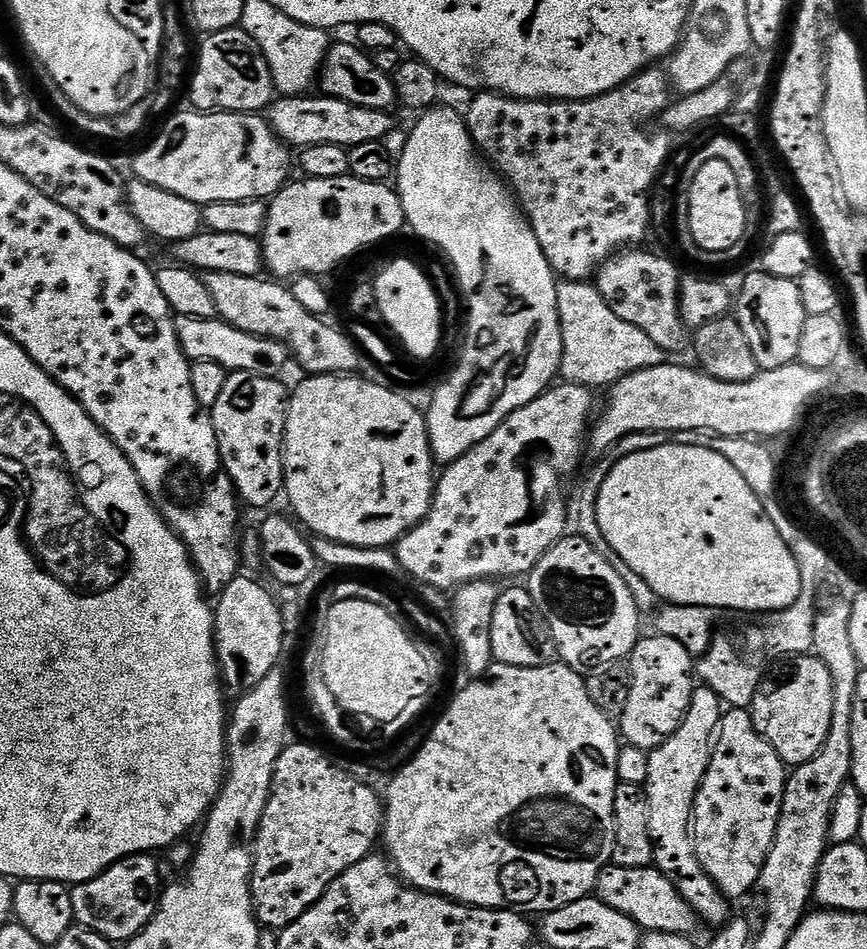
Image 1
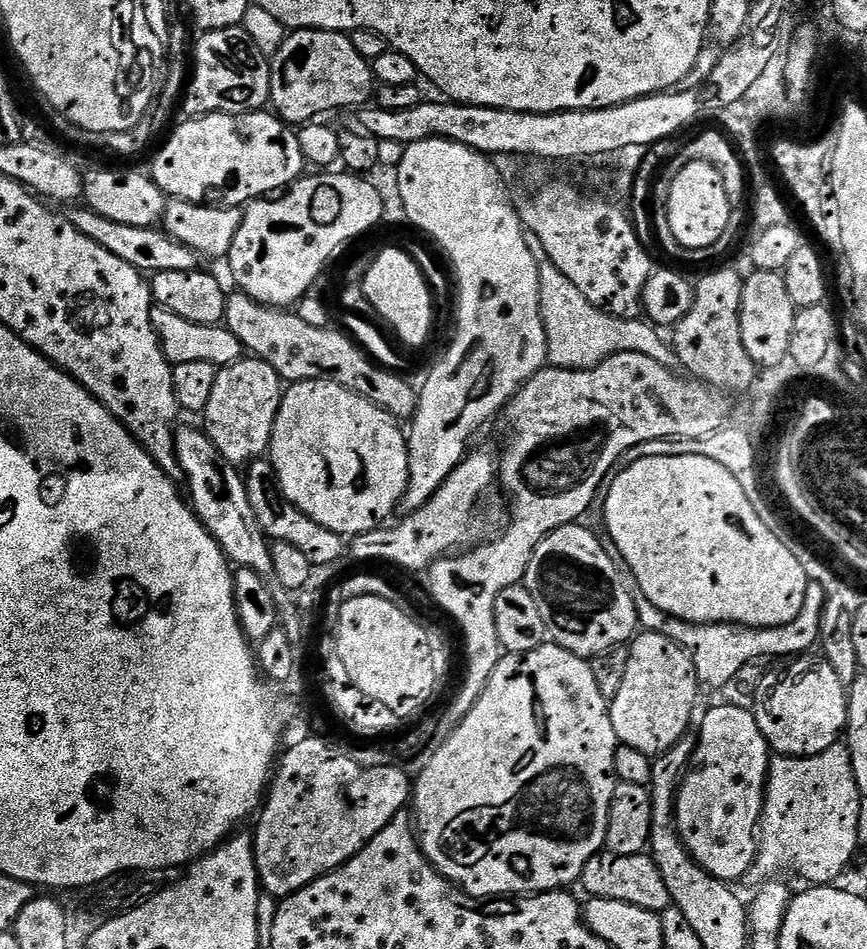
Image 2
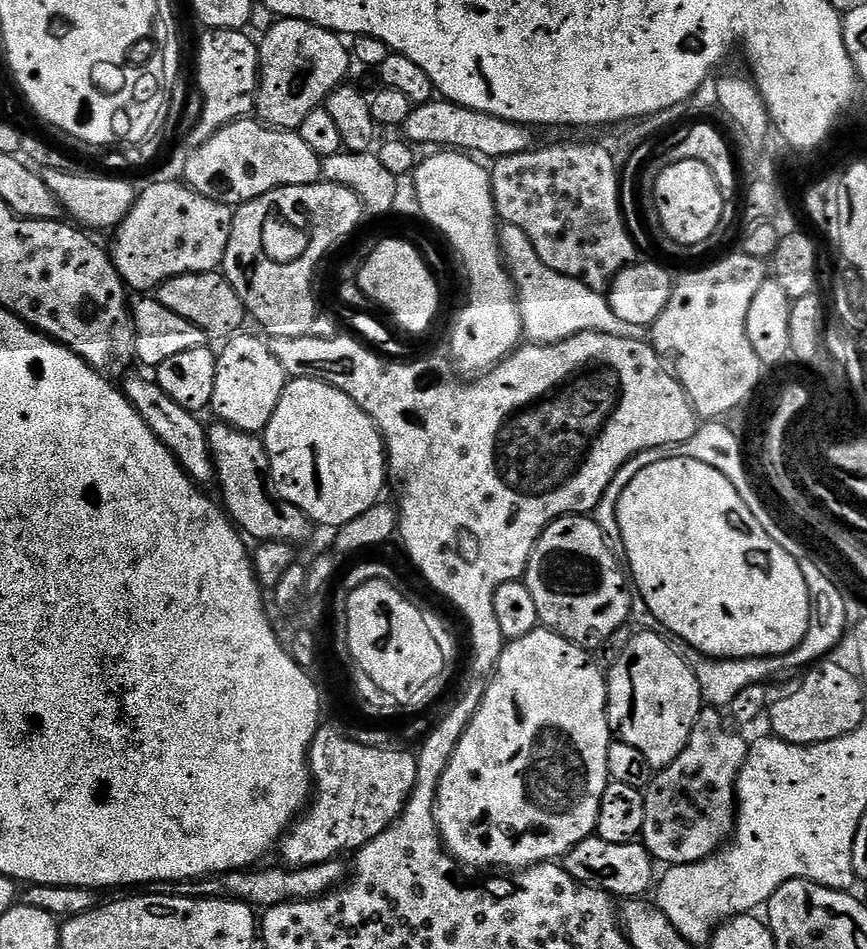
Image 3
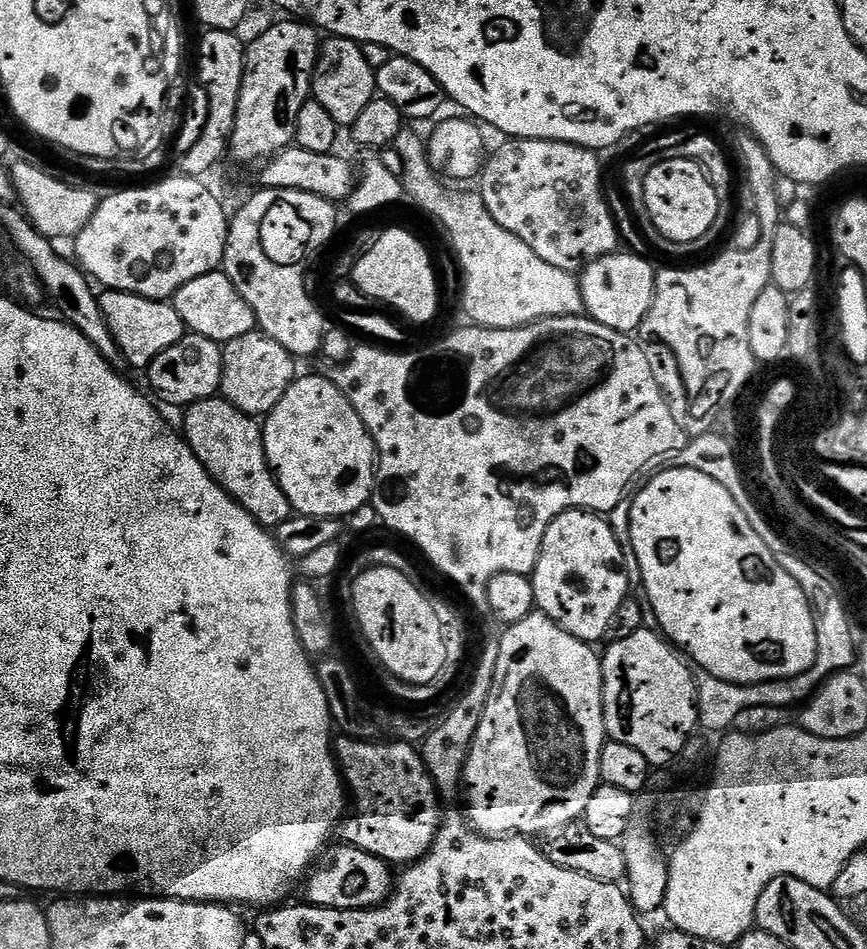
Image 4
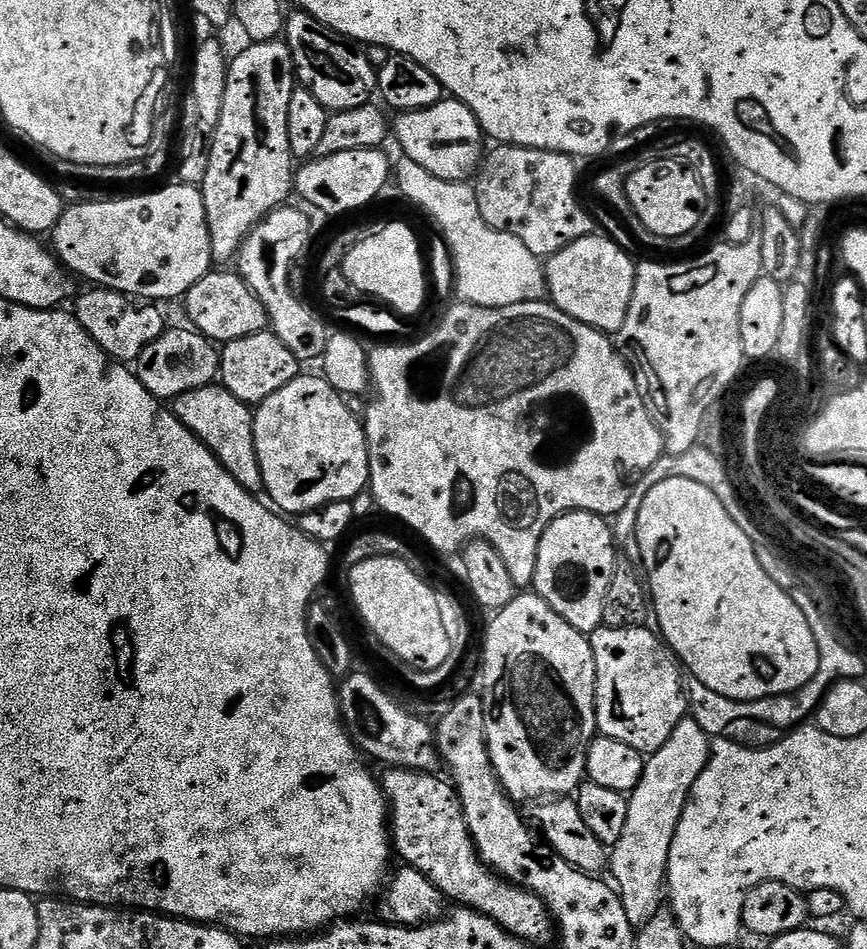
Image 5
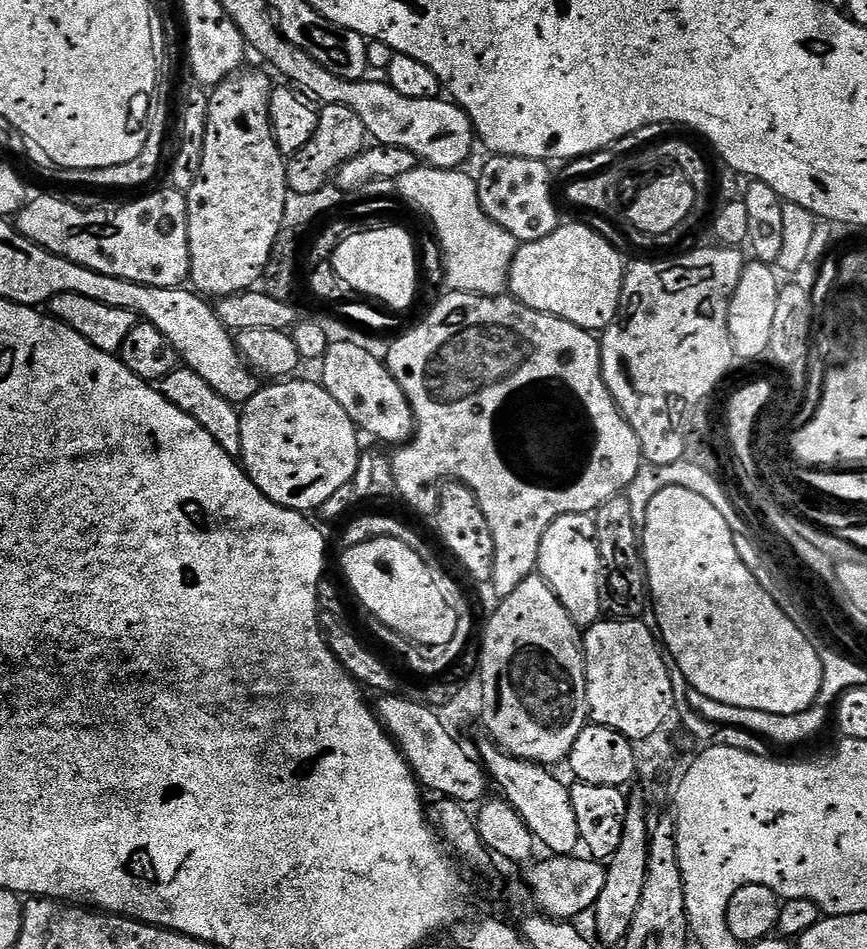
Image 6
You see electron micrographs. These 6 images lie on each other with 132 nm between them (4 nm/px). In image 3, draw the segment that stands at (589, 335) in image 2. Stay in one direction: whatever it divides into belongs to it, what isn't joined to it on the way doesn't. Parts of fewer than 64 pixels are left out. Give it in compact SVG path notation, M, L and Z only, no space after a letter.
M504 224L499 229L500 255L512 277L520 306L524 336L534 344L557 344L583 332L601 332L631 340L645 339L645 329L622 322L608 304L607 295L592 292L582 282L558 274L538 258L538 250L530 246L530 238L518 226Z

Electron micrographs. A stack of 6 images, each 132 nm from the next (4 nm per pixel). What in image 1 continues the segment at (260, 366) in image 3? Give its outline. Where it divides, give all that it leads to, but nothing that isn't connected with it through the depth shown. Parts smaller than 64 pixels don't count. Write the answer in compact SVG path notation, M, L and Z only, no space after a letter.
M234 372L226 378L226 386L222 389L222 395L218 397L218 402L214 402L214 406L210 410L212 425L216 431L218 438L218 450L220 451L220 461L224 464L224 471L228 473L232 484L236 488L236 495L245 505L249 504L252 508L268 508L276 499L281 499L284 492L284 431L286 430L286 418L288 417L288 402L290 399L289 389L280 385L279 379L271 376L259 376L258 374L250 374L249 372Z

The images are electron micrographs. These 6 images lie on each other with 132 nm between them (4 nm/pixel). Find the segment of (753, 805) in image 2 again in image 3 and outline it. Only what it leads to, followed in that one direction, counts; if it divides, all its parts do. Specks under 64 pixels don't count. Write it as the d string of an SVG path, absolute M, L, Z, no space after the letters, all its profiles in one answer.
M711 706L701 707L694 722L694 730L690 730L690 742L686 742L686 750L682 750L682 754L678 754L678 758L674 758L670 766L659 769L647 788L643 789L646 822L642 843L652 855L653 861L660 863L661 860L664 866L693 864L705 860L719 852L736 830L736 779L748 757L749 741L743 740L738 733L731 732L728 729L729 721L724 721L720 716L723 715Z

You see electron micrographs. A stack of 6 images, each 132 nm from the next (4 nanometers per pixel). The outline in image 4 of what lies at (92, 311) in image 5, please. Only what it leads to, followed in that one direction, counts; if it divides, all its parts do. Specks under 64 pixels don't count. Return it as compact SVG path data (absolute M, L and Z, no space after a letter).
M104 290L98 296L102 318L114 334L114 342L118 342L118 350L122 350L124 364L127 367L146 370L162 354L162 350L170 350L174 342L185 336L186 329L182 318L178 318L178 310L166 300L151 300L129 292L113 292Z

